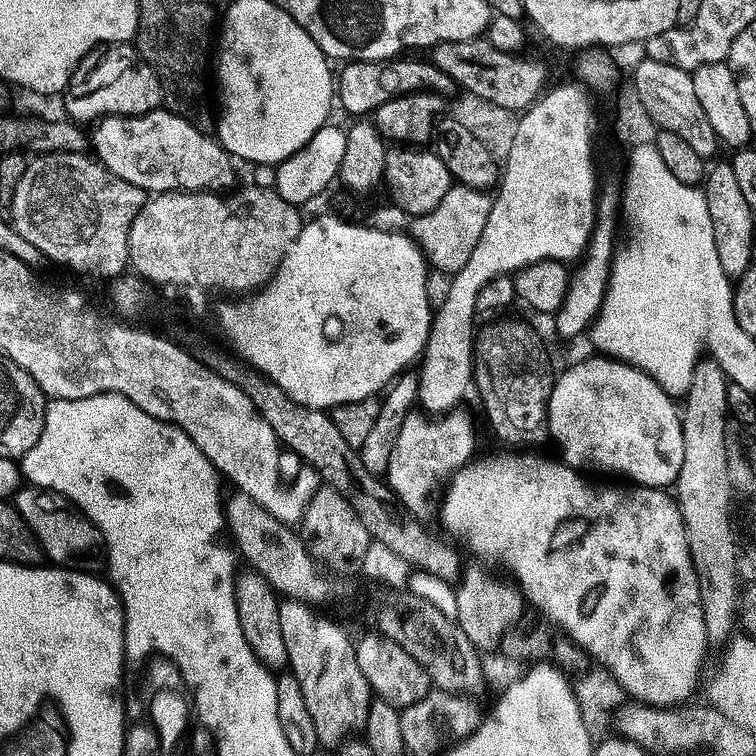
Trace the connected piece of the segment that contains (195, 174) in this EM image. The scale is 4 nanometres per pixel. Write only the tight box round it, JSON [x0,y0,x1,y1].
[90,110,237,194]

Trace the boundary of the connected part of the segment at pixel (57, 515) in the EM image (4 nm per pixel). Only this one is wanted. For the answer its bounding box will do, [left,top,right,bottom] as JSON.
[14,487,108,574]

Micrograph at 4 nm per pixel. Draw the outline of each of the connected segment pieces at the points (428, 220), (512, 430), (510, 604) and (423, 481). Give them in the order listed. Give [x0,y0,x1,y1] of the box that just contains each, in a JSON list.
[[410,186,493,274],[474,320,557,450],[454,566,528,652],[386,410,476,522]]

